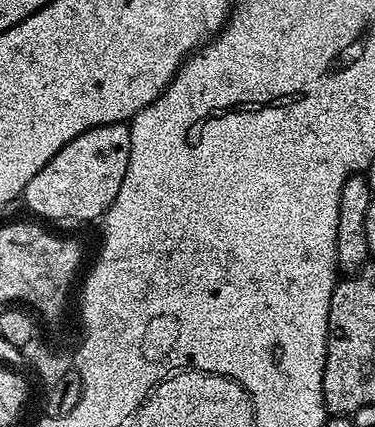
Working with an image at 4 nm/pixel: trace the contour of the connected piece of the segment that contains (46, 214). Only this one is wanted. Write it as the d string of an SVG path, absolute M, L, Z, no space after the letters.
M130 125L89 128L89 132L81 132L81 136L65 144L65 148L61 148L61 152L57 152L57 156L29 180L21 195L22 201L27 201L36 219L47 224L102 219L109 204L117 200L117 192L121 192L121 180L125 180L129 168L130 147Z

